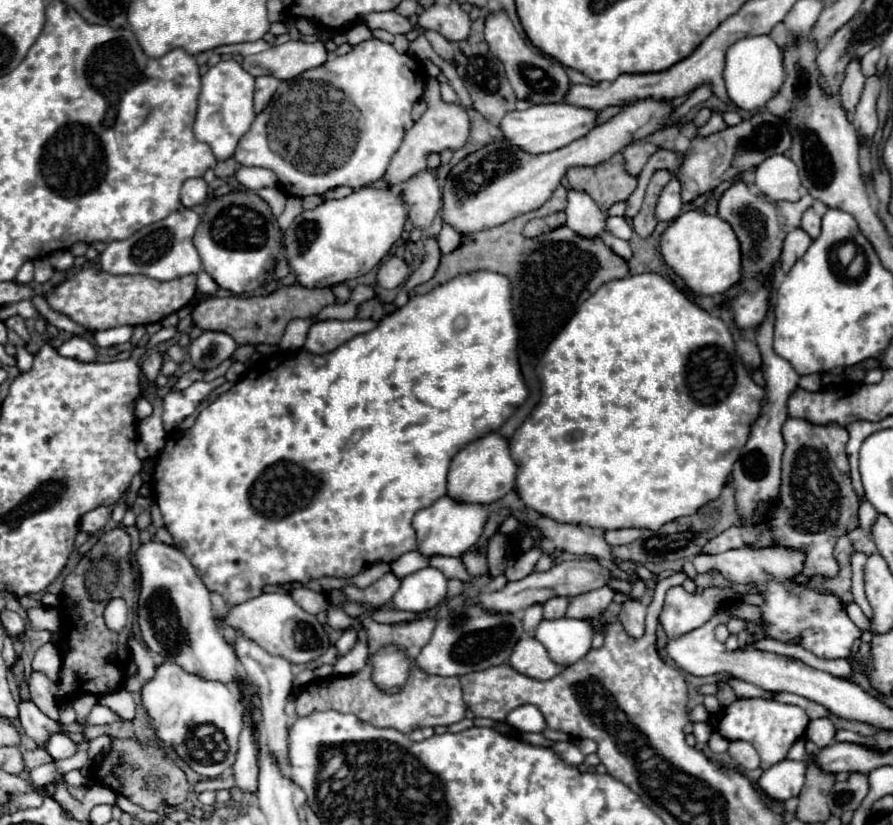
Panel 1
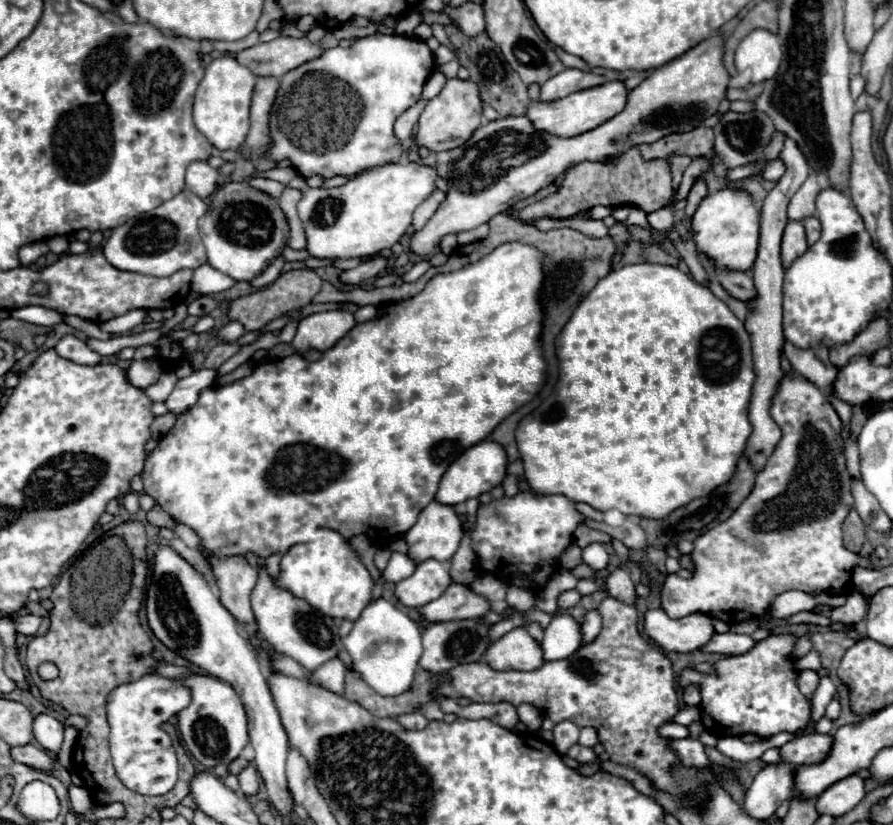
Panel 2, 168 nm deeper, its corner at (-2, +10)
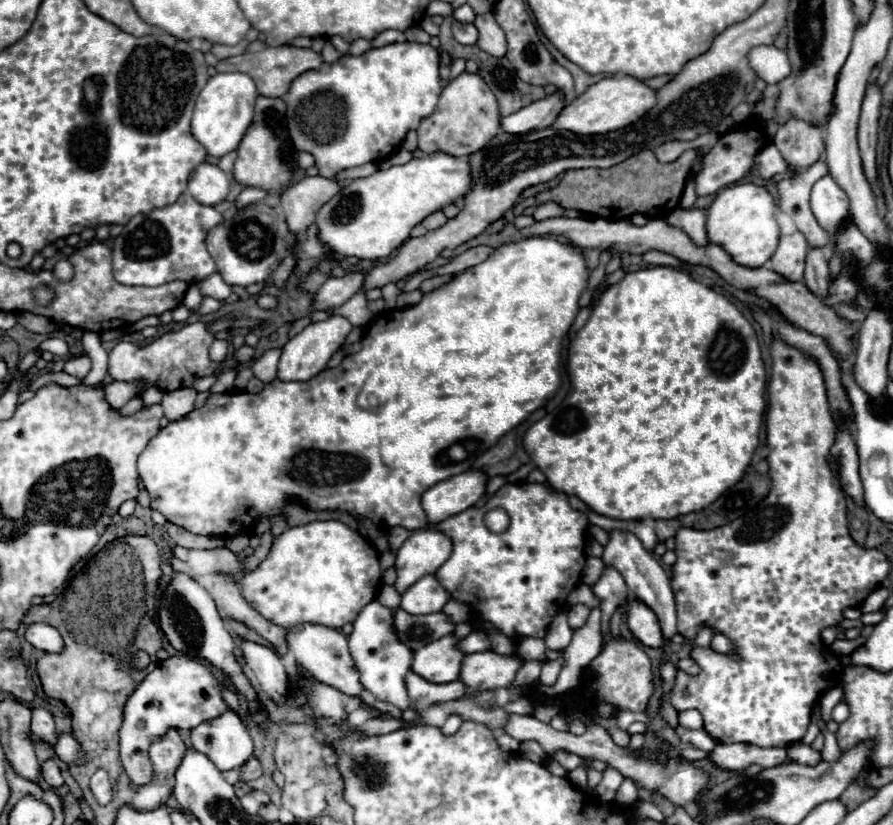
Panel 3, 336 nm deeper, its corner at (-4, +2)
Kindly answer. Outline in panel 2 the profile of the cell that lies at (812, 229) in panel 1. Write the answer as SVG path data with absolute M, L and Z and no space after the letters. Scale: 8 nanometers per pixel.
M807 218L807 220L803 220L803 226L805 226L805 234L807 234L807 244L813 246L821 236L821 224L817 218Z

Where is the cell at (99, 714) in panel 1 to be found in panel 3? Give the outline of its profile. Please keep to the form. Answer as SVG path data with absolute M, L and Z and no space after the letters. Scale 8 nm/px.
M173 656L147 674L145 680L129 694L123 708L125 718L119 730L119 756L133 786L149 784L149 780L153 780L149 746L165 736L169 728L195 728L197 724L227 710L219 688L213 686L215 682L225 684L225 680L207 662L187 656Z

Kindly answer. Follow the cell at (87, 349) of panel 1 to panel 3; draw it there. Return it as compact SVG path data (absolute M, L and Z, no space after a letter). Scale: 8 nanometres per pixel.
M89 356L69 358L69 360L65 362L65 366L63 366L63 372L71 374L71 376L75 376L75 378L79 378L79 380L83 380L89 370L91 370L91 360L89 360Z

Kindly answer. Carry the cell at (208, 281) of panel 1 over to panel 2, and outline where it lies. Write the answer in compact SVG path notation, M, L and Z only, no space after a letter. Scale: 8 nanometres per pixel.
M203 264L195 270L193 280L191 280L191 290L197 294L215 294L215 292L223 292L229 290L235 284L233 278L229 278L227 274L215 270L209 264Z

